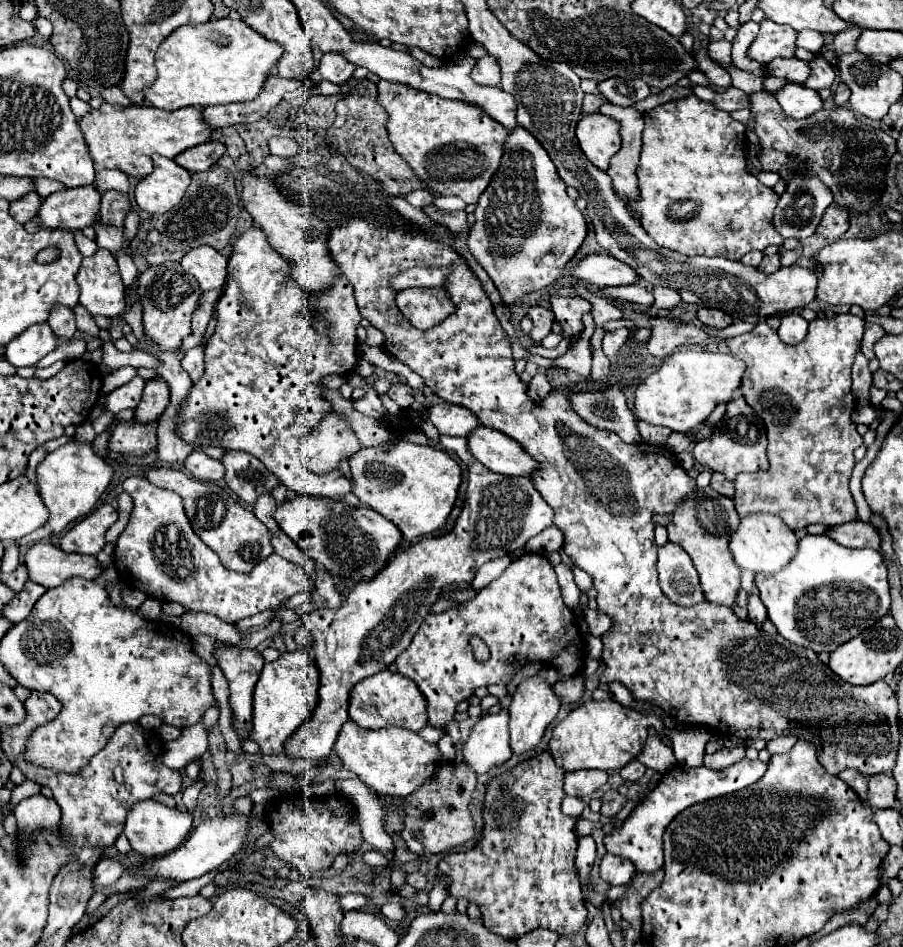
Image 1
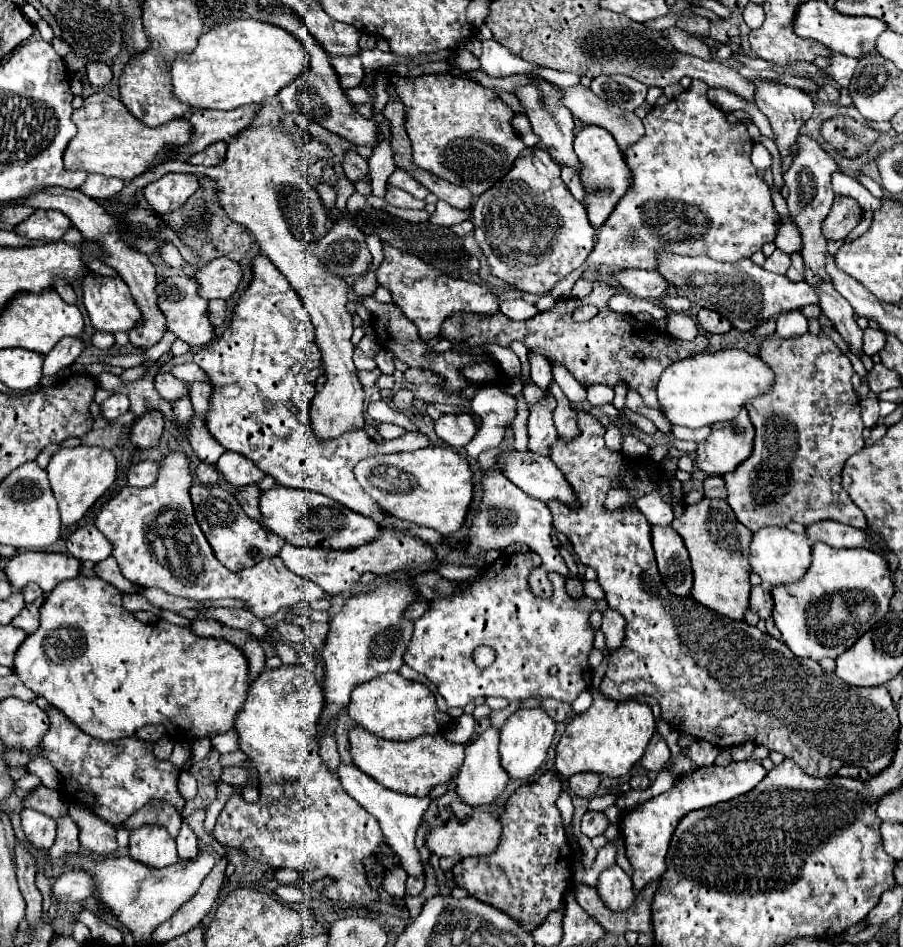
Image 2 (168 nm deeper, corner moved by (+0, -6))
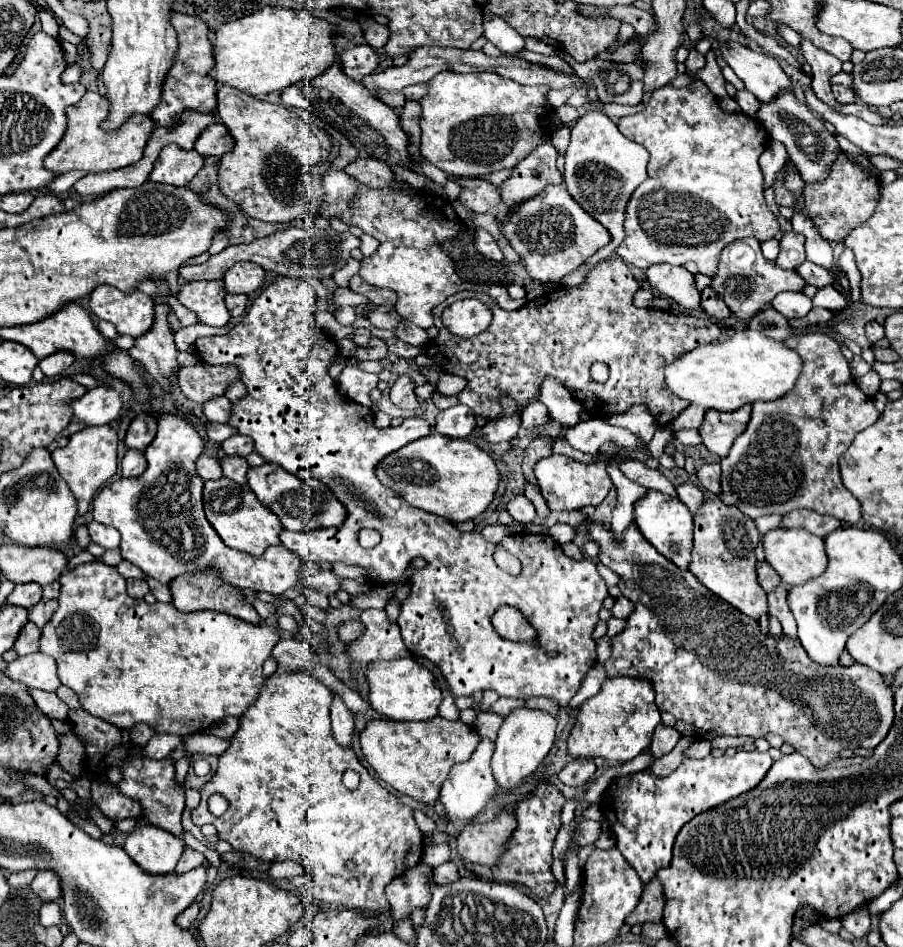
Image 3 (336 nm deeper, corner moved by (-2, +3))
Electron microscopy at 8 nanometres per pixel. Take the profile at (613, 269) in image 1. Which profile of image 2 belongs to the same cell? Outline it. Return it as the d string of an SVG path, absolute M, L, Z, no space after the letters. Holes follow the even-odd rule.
M629 269L629 271L615 271L611 275L619 287L629 291L631 295L639 299L661 299L665 297L667 281L657 271L641 271L641 269Z

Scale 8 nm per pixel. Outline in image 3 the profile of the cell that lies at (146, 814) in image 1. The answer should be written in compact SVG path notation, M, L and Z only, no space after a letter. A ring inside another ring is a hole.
M151 824L137 826L127 836L123 848L141 870L155 876L171 874L183 854L183 842L179 838Z

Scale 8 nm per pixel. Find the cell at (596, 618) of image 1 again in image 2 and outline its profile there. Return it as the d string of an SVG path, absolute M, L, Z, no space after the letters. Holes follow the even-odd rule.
M607 609L603 613L601 631L605 635L605 643L607 643L609 651L615 651L617 645L621 645L621 641L623 641L623 627L625 627L625 621L623 621L623 617L617 611Z

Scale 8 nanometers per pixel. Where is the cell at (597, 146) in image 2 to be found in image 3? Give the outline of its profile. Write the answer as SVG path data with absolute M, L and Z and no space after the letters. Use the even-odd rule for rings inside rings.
M587 112L577 120L577 124L571 130L571 142L565 152L565 174L563 174L565 188L587 214L591 214L611 232L613 240L609 242L609 246L601 248L577 270L566 275L561 280L562 286L567 288L579 286L590 270L589 265L596 265L600 260L609 258L615 252L615 248L623 242L625 208L635 188L647 178L647 162L649 152L641 144L625 138L619 132L617 124L603 112Z

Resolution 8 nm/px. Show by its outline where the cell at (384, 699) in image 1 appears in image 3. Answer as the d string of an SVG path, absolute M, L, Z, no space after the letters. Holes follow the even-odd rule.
M415 656L397 658L391 662L373 662L367 670L367 684L369 684L369 702L371 706L393 718L393 720L431 720L437 716L437 708L443 700L439 680L431 670L427 670Z

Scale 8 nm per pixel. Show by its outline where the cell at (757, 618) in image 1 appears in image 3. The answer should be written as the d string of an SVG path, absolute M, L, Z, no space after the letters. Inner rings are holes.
M765 560L757 564L757 576L759 576L759 584L765 592L771 592L775 586L781 584L779 574L775 574L775 570L771 570L771 566Z

